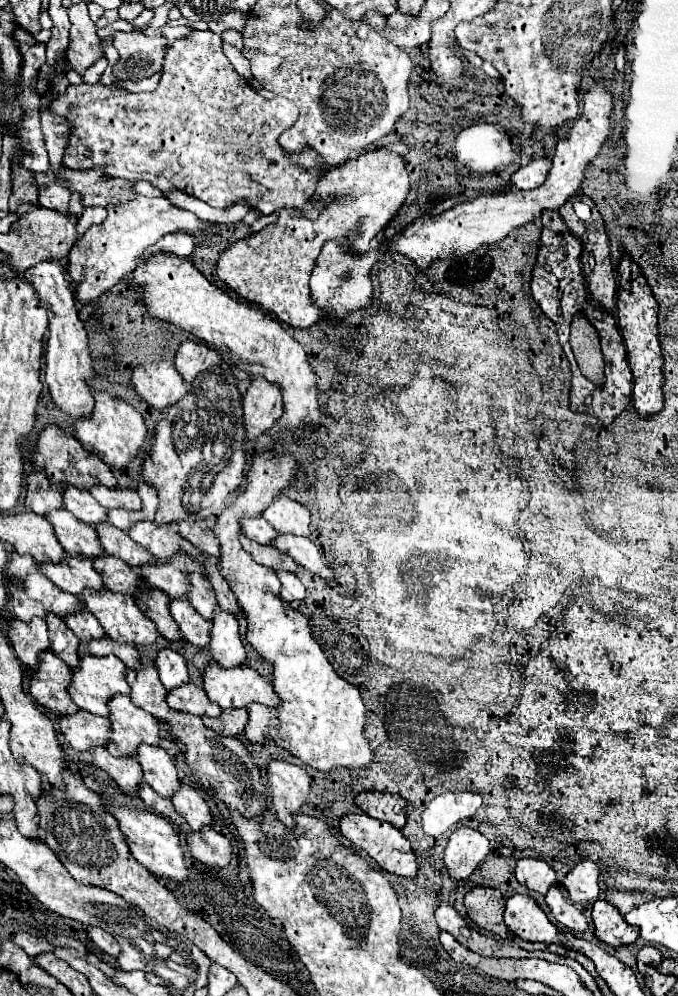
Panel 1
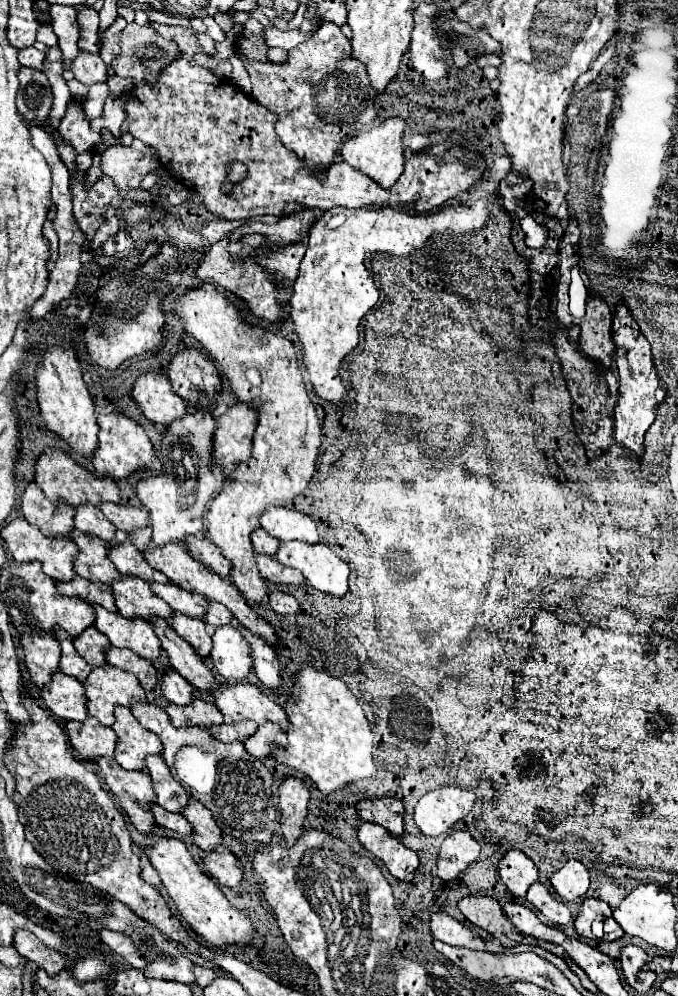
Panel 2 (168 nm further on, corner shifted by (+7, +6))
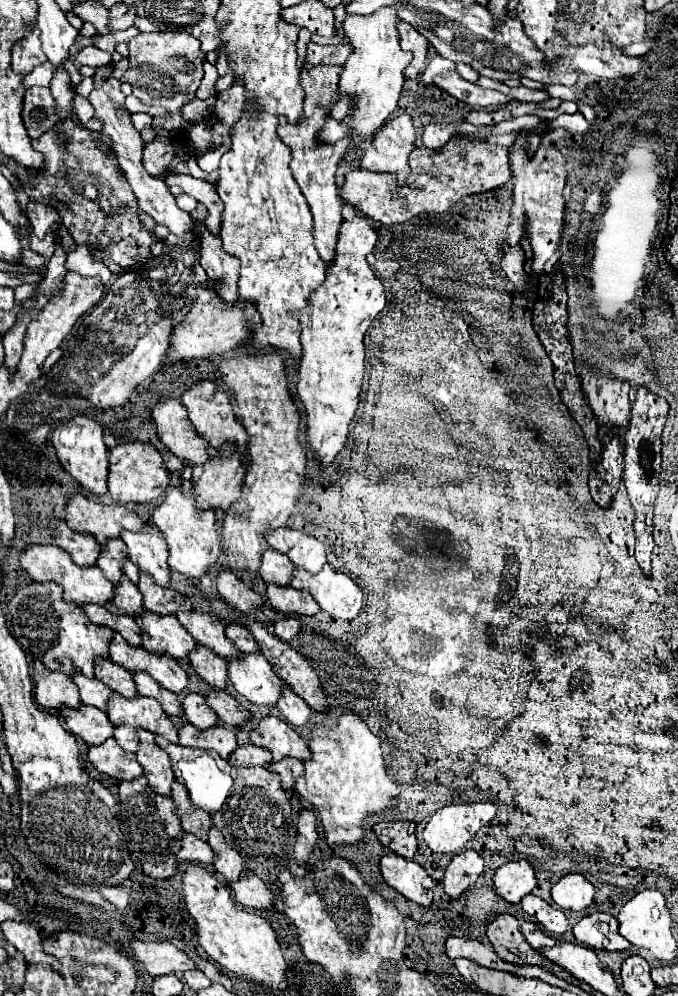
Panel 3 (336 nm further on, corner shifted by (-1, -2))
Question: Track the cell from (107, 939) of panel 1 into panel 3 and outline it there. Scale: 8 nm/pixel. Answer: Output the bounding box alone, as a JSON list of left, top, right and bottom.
[130,939,196,977]

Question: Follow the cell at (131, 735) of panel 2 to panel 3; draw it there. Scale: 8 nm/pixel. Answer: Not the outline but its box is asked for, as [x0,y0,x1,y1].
[136,729,174,795]

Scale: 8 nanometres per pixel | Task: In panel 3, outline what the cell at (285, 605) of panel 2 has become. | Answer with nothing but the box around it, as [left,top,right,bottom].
[274,615,300,641]

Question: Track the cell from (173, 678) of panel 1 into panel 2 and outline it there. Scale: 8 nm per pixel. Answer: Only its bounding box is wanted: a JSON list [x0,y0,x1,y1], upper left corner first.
[160,671,194,705]

